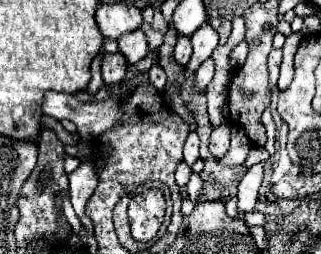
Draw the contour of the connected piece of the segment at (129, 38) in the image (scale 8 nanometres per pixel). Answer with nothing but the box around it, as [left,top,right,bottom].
[117,29,149,65]

